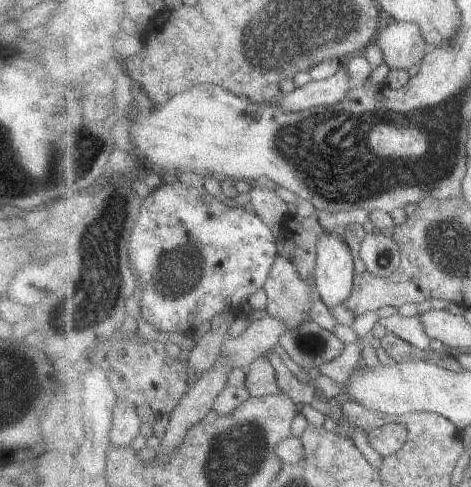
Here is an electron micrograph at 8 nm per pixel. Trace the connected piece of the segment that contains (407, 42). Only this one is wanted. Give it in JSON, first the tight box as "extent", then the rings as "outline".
{"extent":[375,21,430,71],"outline":[[[396,21],[382,29],[375,41],[384,54],[384,61],[391,69],[409,71],[421,64],[429,54],[430,46],[422,26],[408,21]]]}

